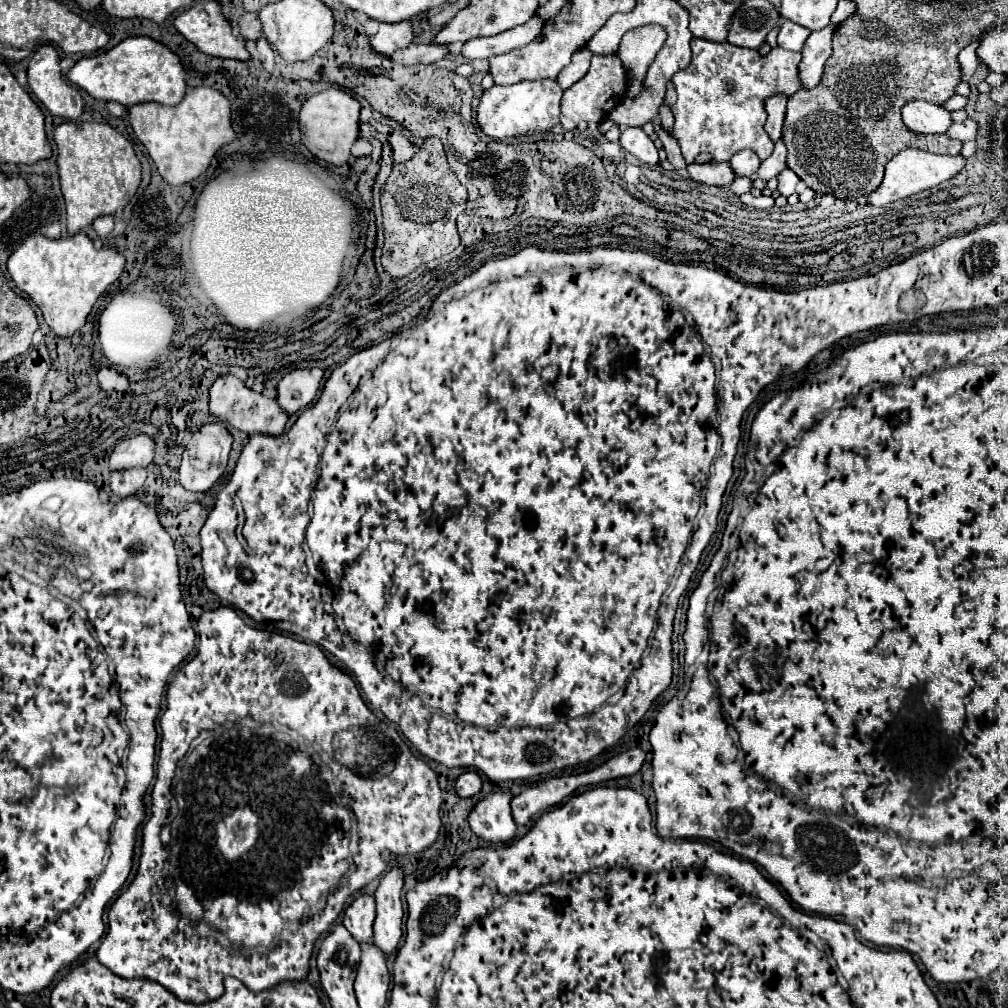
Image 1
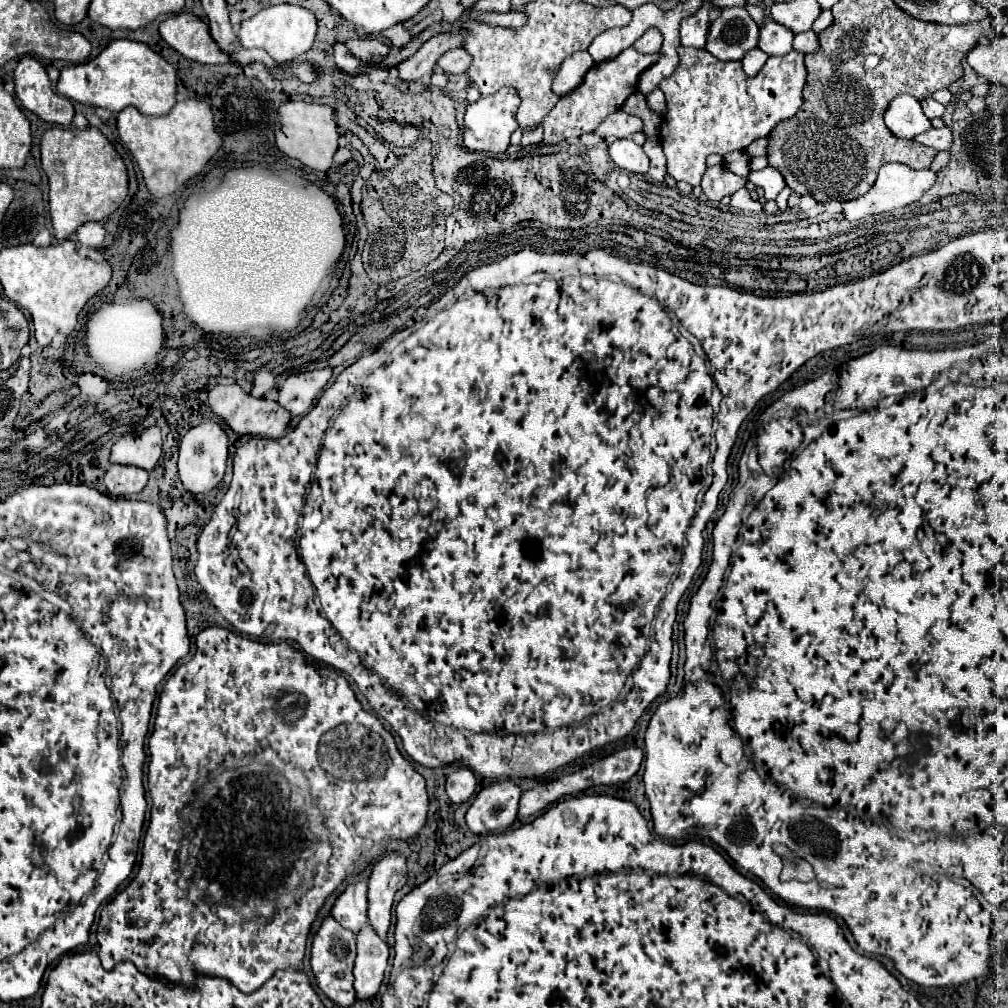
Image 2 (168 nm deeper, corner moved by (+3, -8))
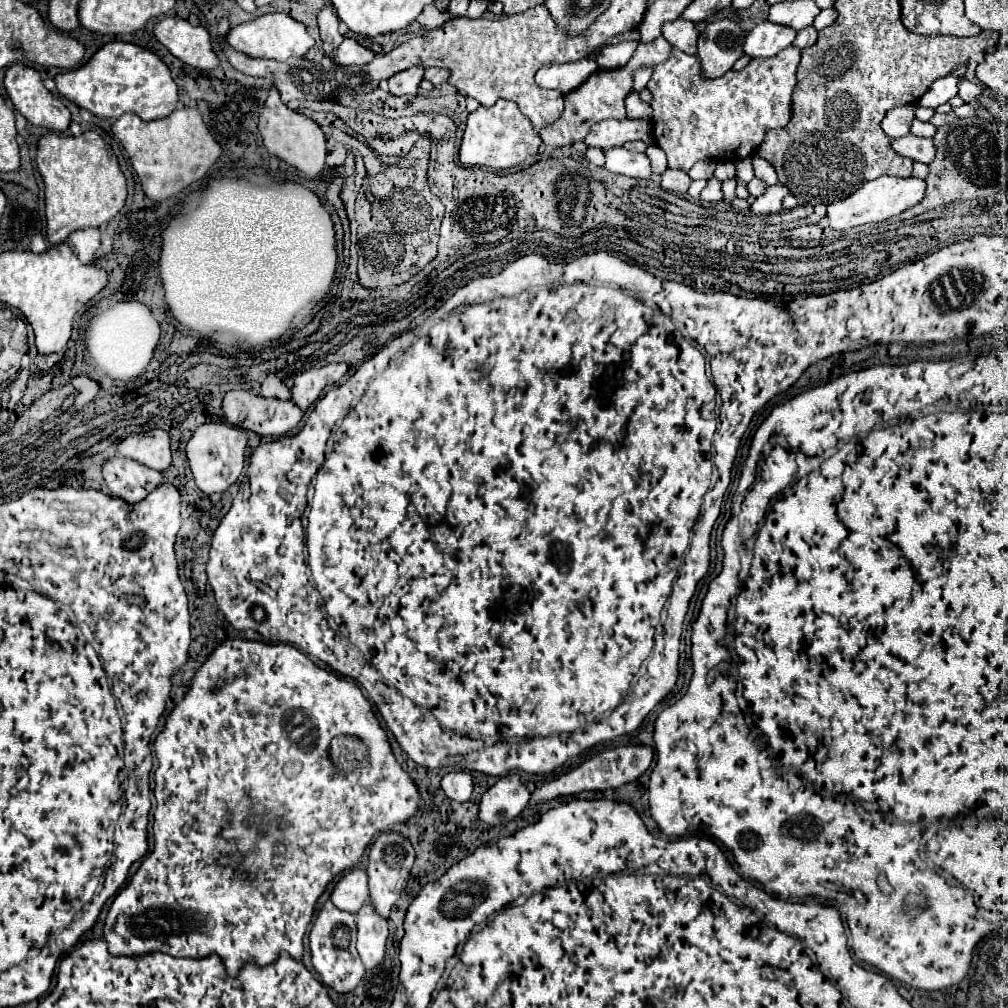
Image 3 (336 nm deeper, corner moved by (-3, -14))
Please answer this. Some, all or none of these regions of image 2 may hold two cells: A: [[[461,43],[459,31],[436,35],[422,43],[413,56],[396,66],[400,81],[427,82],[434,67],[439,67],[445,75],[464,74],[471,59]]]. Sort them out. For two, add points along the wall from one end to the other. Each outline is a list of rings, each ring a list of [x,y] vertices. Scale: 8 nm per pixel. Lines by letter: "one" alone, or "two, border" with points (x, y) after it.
A: two, border (460, 47), (448, 49), (436, 61), (436, 66)

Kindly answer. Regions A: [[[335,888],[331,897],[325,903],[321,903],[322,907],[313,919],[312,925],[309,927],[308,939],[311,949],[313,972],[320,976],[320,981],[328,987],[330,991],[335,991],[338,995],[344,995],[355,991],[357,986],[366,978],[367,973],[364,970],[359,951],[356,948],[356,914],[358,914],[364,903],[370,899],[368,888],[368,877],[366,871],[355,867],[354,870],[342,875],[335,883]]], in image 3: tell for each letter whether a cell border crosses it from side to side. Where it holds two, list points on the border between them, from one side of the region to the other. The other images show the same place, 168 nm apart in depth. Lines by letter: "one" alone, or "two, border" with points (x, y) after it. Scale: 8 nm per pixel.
A: two, border (330, 898), (339, 909), (346, 910), (355, 915)

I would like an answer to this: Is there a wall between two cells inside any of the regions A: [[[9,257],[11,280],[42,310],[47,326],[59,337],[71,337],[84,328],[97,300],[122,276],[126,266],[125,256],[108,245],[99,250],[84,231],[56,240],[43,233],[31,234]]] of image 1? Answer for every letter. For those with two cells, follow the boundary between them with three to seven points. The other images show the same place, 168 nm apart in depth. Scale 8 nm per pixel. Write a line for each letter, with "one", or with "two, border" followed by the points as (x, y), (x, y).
A: one

